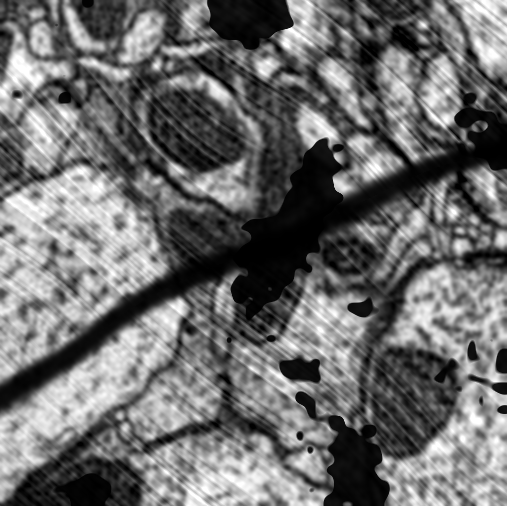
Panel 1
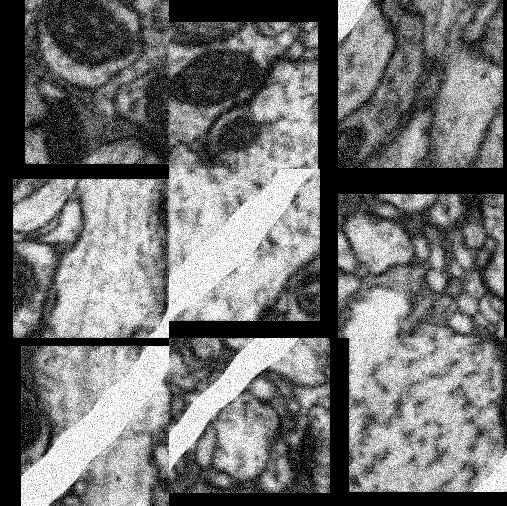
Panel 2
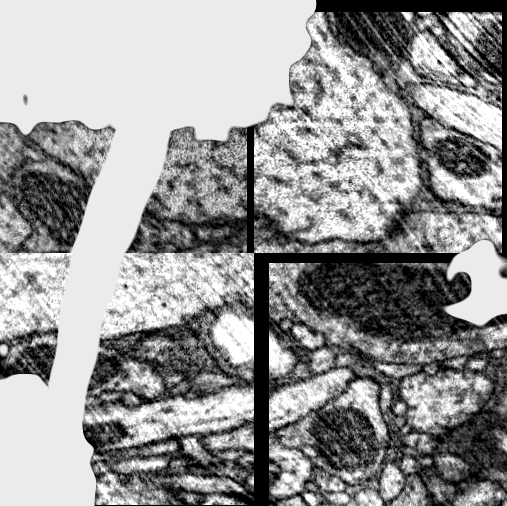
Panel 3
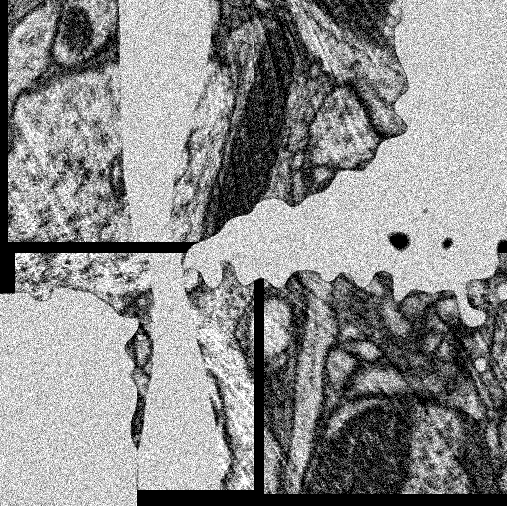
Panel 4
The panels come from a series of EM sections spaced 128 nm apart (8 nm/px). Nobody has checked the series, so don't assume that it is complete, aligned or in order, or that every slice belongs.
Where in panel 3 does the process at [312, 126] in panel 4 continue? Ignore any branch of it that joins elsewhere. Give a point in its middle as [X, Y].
[439, 401]

